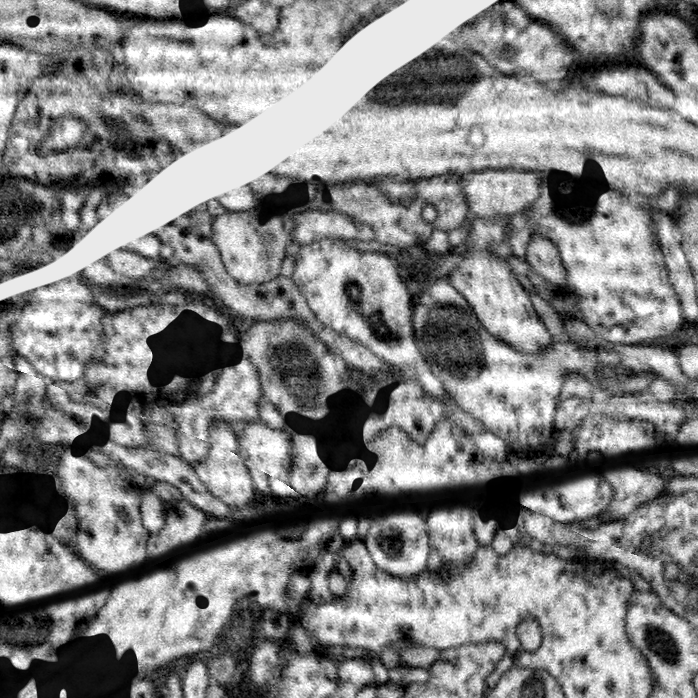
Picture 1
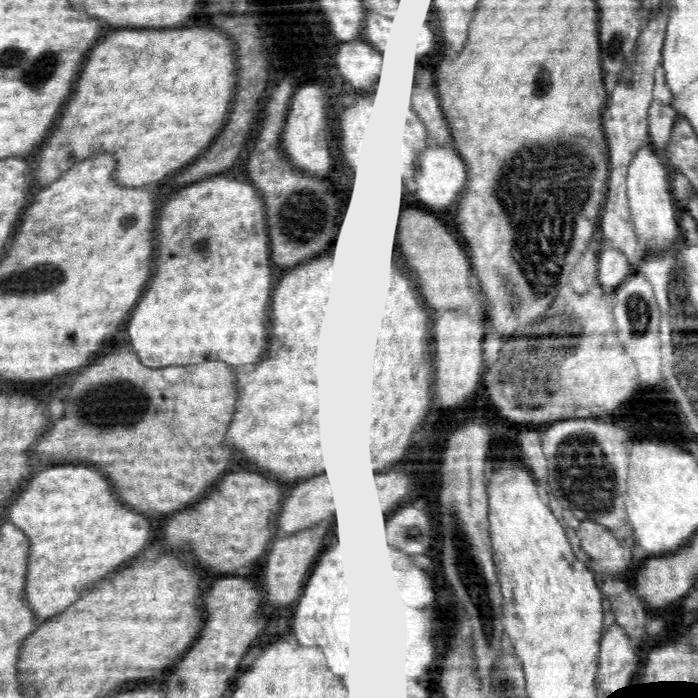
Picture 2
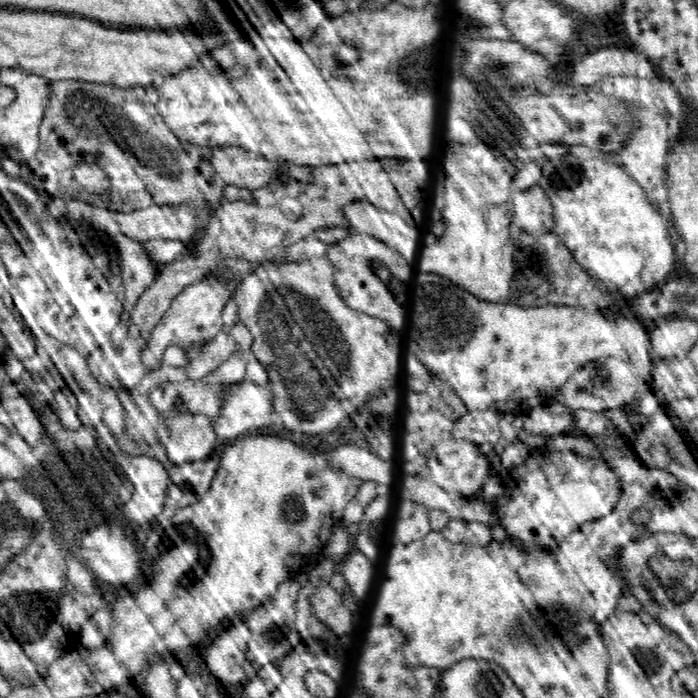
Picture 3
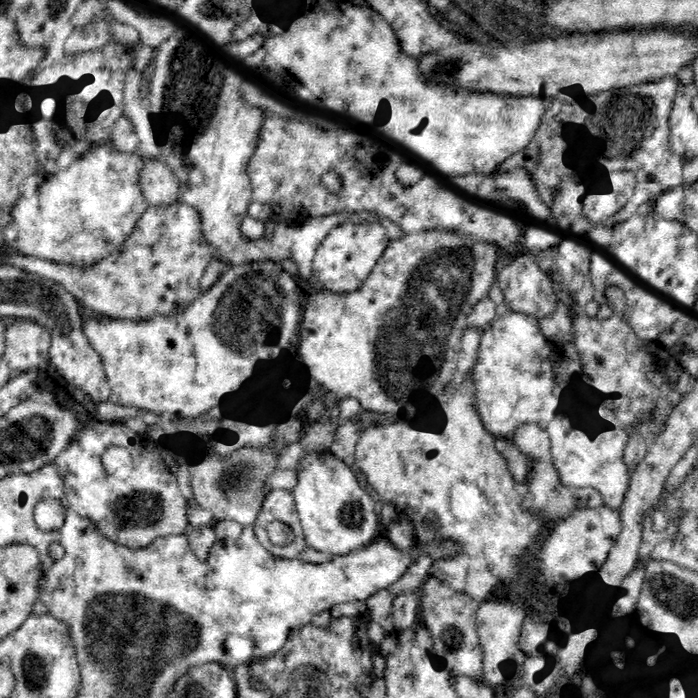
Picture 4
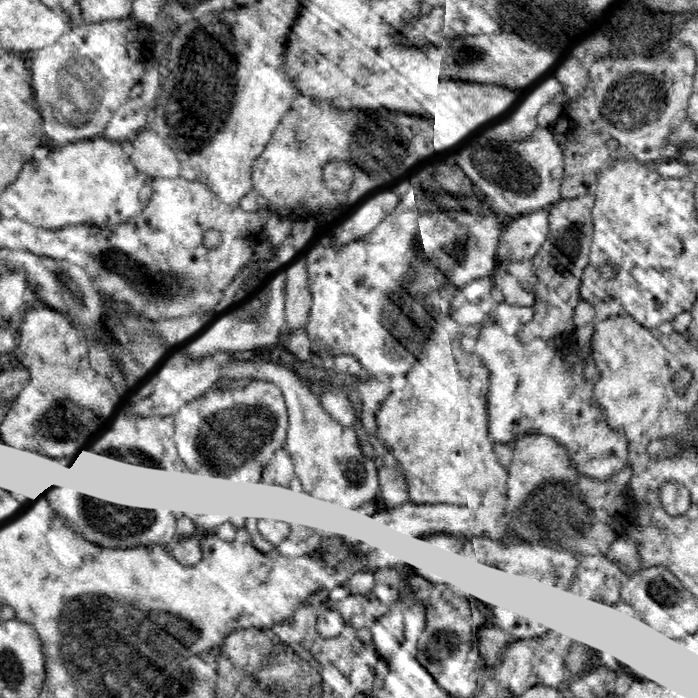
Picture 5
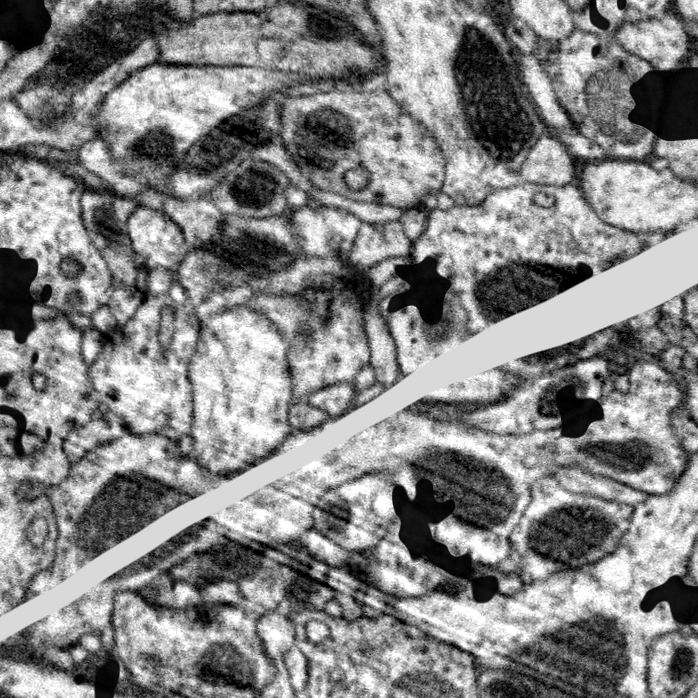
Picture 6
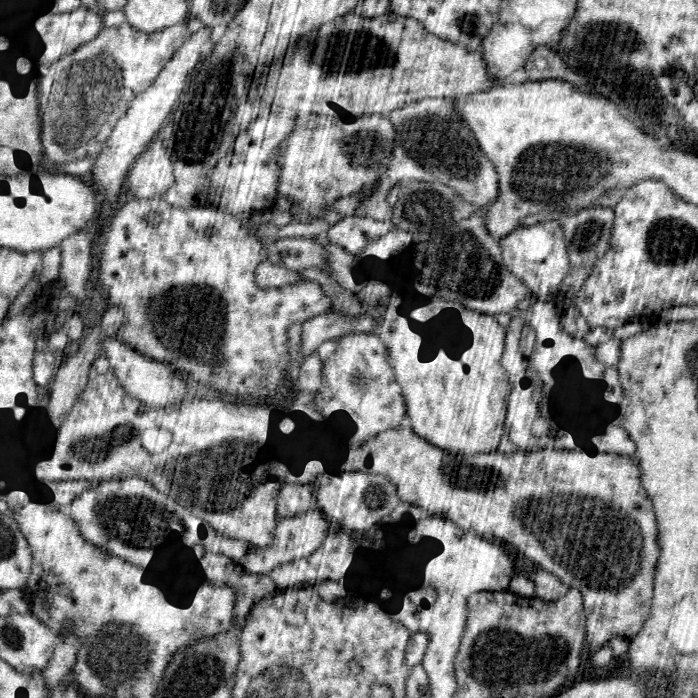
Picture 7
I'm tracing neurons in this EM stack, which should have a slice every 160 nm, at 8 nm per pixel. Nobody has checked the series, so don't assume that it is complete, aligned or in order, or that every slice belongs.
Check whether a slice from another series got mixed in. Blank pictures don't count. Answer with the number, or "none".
2

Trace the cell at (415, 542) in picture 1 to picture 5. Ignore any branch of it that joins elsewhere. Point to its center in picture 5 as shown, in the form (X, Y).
(327, 460)

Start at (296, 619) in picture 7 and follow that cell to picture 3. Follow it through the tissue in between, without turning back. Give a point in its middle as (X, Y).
(371, 694)

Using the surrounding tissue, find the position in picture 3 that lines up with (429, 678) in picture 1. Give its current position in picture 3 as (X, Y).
(373, 653)

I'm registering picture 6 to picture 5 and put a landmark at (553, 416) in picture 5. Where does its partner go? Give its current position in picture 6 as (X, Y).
(139, 412)

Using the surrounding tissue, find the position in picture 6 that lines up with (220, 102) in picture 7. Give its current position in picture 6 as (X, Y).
(472, 92)

